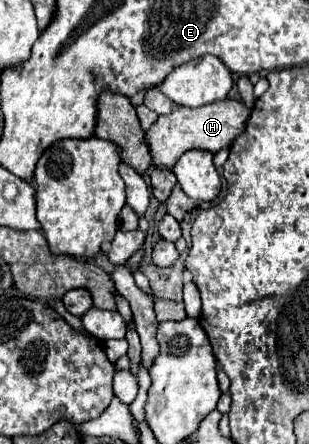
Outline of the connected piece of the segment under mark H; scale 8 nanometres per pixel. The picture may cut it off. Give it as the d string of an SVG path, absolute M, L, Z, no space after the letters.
M233 99L209 103L199 109L189 107L175 107L169 115L159 117L151 129L145 133L149 153L151 153L151 167L173 167L177 159L189 149L205 149L209 153L217 153L223 147L229 147L241 131L245 131L245 123L251 111Z

